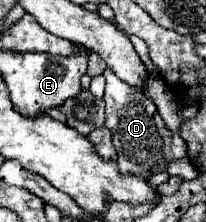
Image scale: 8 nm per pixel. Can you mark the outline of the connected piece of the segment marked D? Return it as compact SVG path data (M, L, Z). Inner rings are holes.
M111 69L105 71L105 79L105 127L113 133L117 165L123 175L135 173L143 179L149 179L153 173L165 171L171 161L187 155L187 143L181 139L179 133L173 133L165 127L161 115L157 113L157 107L147 97L143 97L139 89L125 85L119 77L111 73Z

